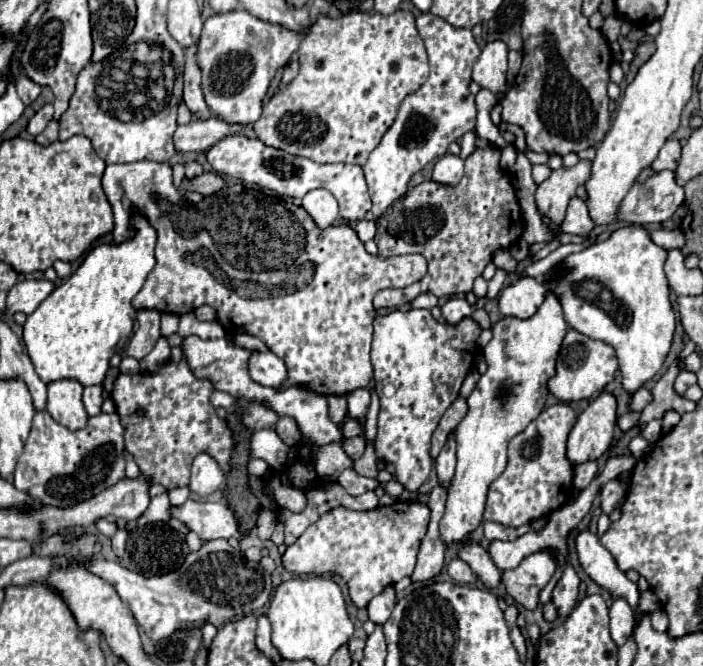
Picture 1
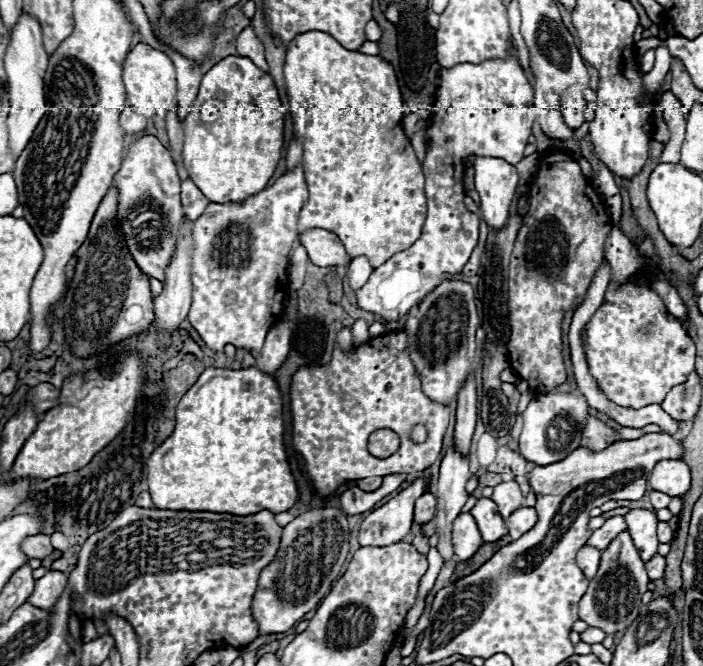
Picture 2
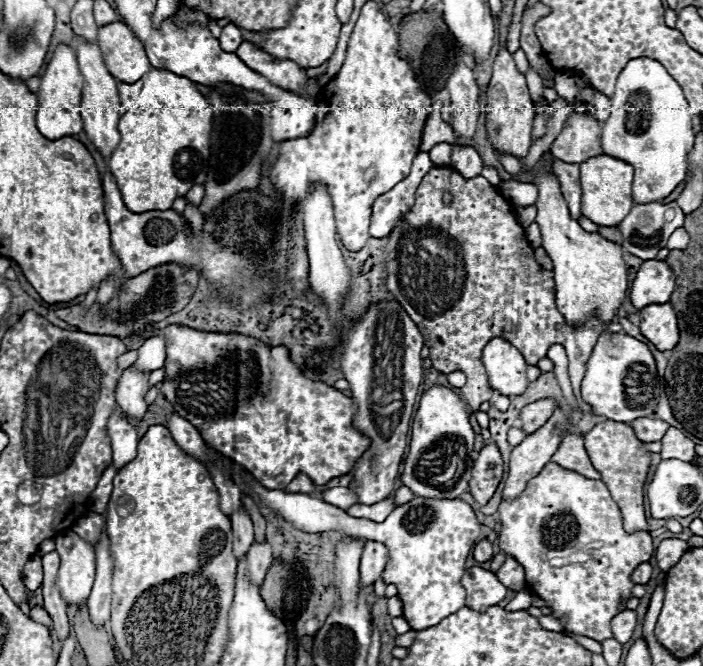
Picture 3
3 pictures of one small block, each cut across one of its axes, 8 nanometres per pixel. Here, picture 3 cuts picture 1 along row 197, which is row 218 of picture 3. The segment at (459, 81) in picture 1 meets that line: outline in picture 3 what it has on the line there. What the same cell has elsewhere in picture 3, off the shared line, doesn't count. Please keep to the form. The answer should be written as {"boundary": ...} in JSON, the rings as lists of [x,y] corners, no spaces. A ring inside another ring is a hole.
{"boundary":[[[420,152],[414,158],[410,174],[400,184],[396,184],[396,188],[392,188],[384,196],[376,198],[376,202],[372,206],[372,222],[370,222],[372,238],[386,238],[392,232],[396,220],[402,220],[410,212],[410,208],[414,204],[414,192],[420,186],[424,174],[432,166],[434,164],[428,156],[428,152]]]}

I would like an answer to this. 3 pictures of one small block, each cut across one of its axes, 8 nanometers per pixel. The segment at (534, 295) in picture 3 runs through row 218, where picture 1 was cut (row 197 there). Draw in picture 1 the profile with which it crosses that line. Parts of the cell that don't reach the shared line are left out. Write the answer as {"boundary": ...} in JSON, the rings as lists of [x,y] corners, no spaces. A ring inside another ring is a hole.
{"boundary":[[[488,144],[486,148],[476,148],[466,158],[466,174],[456,186],[426,180],[398,198],[388,212],[376,220],[376,226],[374,242],[378,256],[390,258],[412,252],[428,260],[428,274],[420,282],[410,288],[380,290],[374,296],[374,308],[396,308],[424,292],[432,292],[434,296],[468,294],[474,278],[492,262],[494,252],[500,248],[508,250],[522,236],[524,218],[512,176],[500,168],[500,150]]]}

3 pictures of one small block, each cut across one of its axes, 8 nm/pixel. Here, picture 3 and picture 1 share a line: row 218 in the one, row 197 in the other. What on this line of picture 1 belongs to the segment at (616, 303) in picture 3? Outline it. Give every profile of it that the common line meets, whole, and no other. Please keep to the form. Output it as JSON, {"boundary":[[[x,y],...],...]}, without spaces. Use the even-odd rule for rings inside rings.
{"boundary":[[[580,160],[572,168],[554,170],[550,178],[538,186],[536,192],[538,210],[544,216],[552,218],[552,222],[562,224],[568,202],[572,200],[572,196],[576,196],[578,186],[586,184],[588,176],[590,176],[590,160]]]}

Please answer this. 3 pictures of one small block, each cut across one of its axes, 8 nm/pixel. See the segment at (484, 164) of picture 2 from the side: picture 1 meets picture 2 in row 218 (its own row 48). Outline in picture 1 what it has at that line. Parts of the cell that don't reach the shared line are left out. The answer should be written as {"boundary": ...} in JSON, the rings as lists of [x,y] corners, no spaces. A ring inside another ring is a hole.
{"boundary":[[[496,40],[496,42],[486,44],[480,58],[476,60],[474,72],[472,72],[472,80],[476,84],[480,84],[480,88],[486,88],[500,98],[508,92],[506,54],[508,54],[508,48],[504,42]]]}

